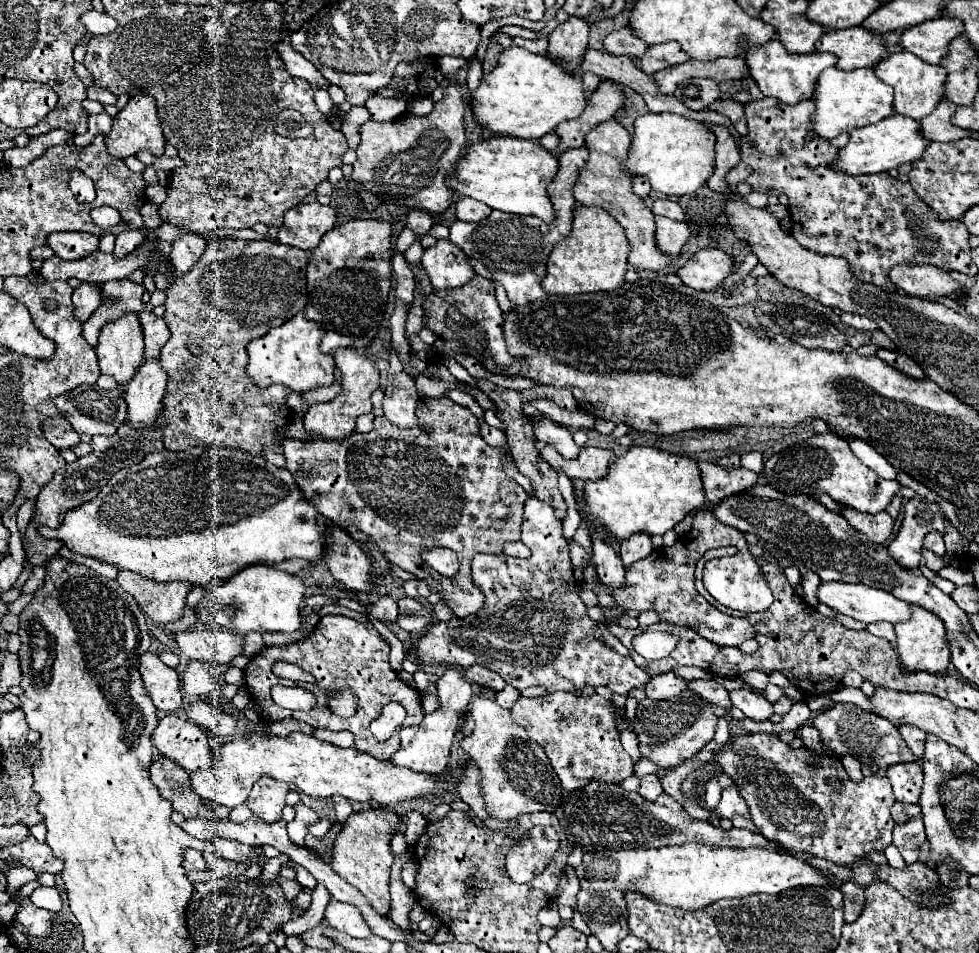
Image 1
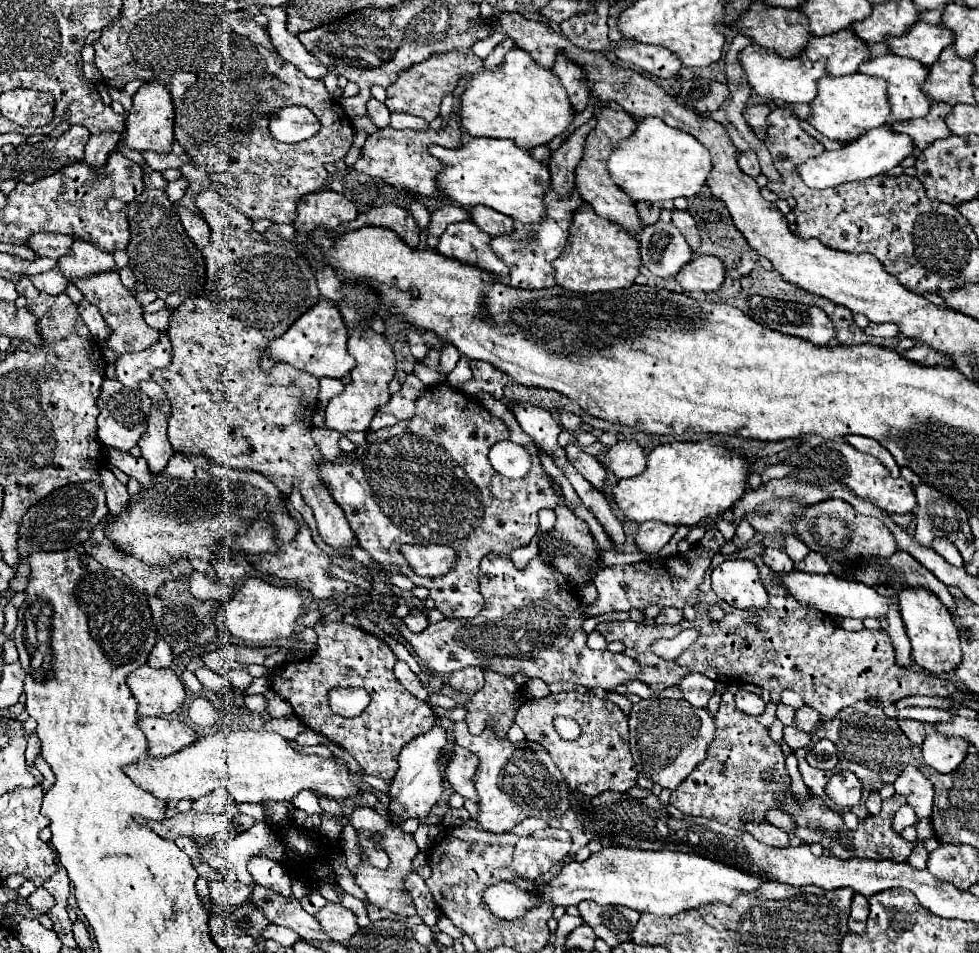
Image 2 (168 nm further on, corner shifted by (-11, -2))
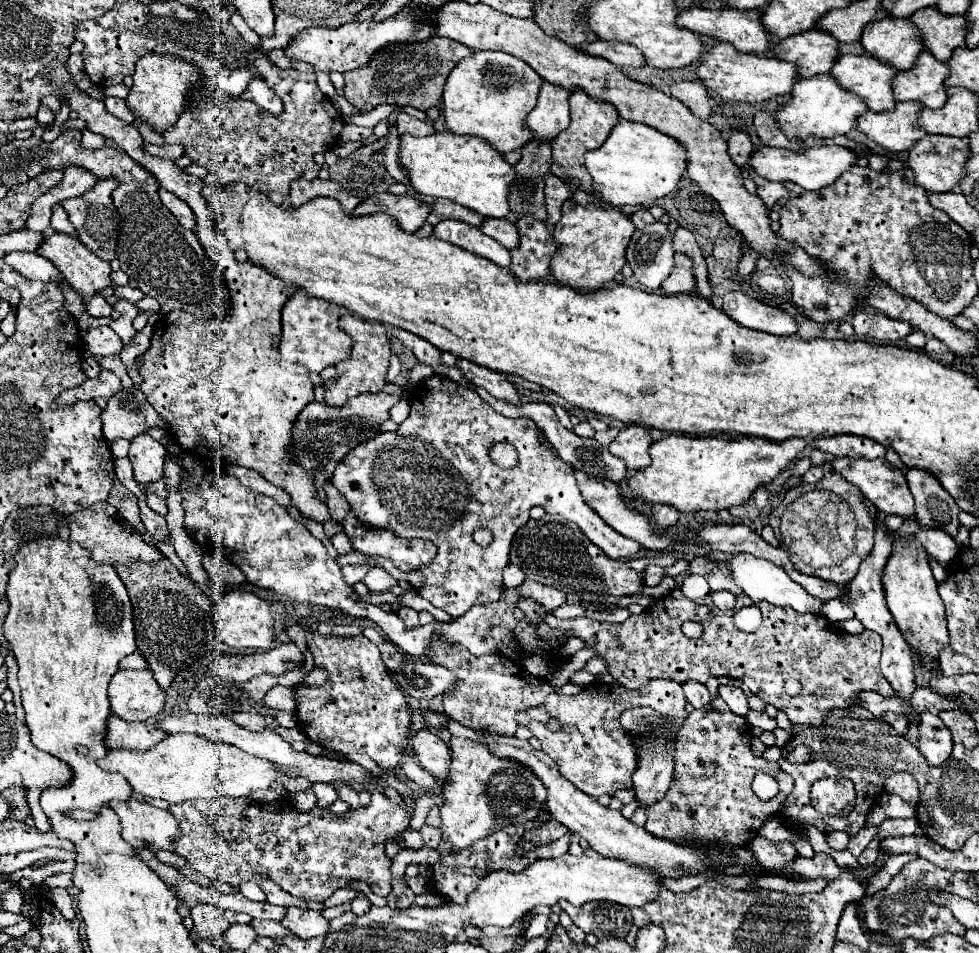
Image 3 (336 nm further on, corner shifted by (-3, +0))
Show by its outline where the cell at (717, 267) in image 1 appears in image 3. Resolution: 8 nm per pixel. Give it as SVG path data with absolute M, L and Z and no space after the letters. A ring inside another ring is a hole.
M676 252L676 266L672 270L672 274L664 280L662 290L666 294L686 294L692 292L696 288L696 280L694 280L694 264L686 254Z

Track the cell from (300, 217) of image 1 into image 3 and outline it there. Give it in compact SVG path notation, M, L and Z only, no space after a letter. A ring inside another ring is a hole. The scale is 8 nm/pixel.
M294 180L294 184L290 184L290 204L292 208L298 208L318 196L330 196L334 200L340 202L344 212L352 212L358 206L358 198L350 196L340 184L332 182L332 180Z

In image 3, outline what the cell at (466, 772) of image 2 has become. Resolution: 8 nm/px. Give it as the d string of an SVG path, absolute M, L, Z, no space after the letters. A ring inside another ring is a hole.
M420 730L412 738L412 742L414 742L414 752L418 756L420 766L426 772L430 772L434 778L440 778L442 782L450 780L452 756L446 742L430 730Z

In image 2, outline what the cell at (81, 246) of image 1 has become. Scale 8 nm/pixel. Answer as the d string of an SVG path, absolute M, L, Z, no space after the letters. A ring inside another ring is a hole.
M38 232L26 240L26 246L30 250L34 250L38 256L48 256L48 258L58 260L58 258L66 256L66 250L70 250L70 236Z

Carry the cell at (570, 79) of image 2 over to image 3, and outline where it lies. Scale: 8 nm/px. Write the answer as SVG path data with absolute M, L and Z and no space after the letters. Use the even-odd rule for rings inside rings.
M544 82L536 108L528 114L528 126L536 140L550 140L558 136L570 122L568 112L570 92L558 84Z

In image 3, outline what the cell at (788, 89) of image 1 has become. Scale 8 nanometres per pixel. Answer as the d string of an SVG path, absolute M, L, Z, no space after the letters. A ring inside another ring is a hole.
M720 42L716 44L702 60L698 68L698 78L708 88L710 96L720 94L726 102L764 102L776 96L786 96L792 92L794 84L798 82L798 64L784 62L778 58L756 56L738 52L732 44Z

